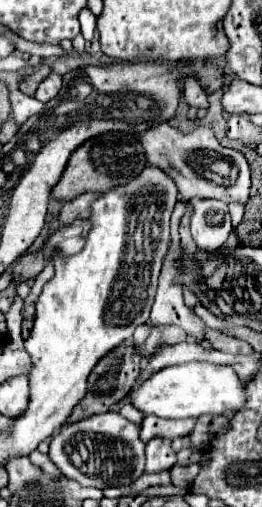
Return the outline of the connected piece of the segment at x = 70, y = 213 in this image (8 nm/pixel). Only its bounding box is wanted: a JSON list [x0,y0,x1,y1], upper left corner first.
[59,192,95,224]

